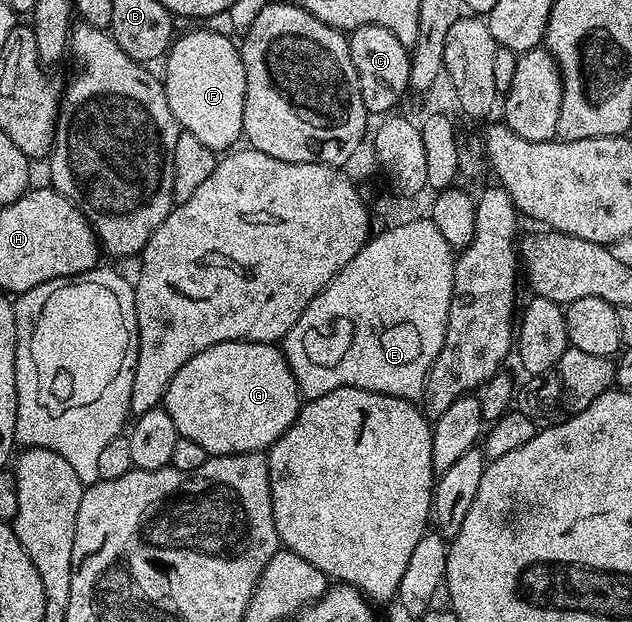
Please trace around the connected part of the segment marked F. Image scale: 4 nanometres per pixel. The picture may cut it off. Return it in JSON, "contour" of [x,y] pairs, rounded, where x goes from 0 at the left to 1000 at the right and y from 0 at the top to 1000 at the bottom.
{"contour":[[[301,50],[296,56],[283,55],[271,69],[259,95],[261,101],[263,154],[283,206],[304,214],[304,220],[323,227],[323,233],[329,233],[342,246],[369,238],[375,232],[370,228],[384,222],[383,196],[386,195],[386,162],[389,161],[389,119],[378,71],[372,64],[369,69],[361,58],[350,56],[345,50]]]}

